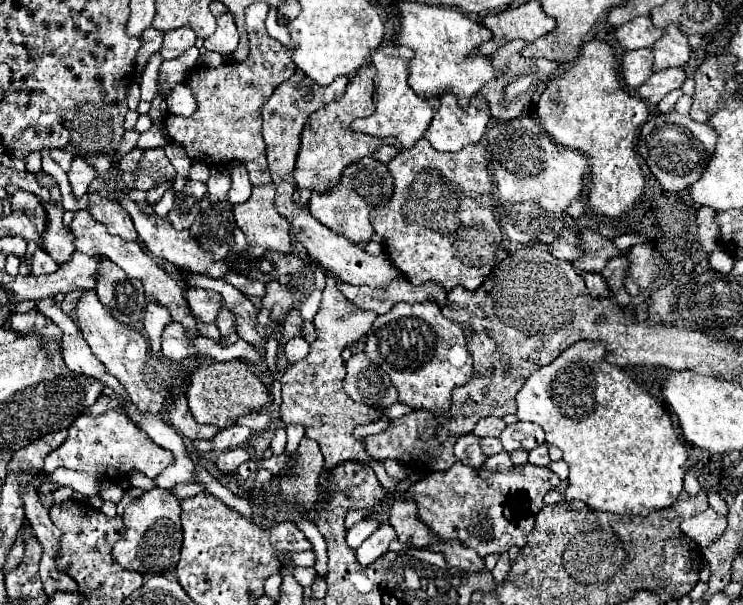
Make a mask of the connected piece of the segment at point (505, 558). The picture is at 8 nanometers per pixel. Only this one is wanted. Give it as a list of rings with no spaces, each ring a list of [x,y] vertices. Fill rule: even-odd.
[[[501,553],[501,555],[499,555],[499,561],[497,561],[497,565],[495,565],[495,569],[491,571],[497,583],[505,581],[505,577],[507,577],[507,573],[509,573],[509,567],[511,567],[509,555],[507,555],[507,553]]]

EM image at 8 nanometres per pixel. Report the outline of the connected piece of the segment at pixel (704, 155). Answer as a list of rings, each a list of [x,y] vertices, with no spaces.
[[[681,95],[669,113],[659,113],[641,127],[637,141],[637,151],[645,159],[651,173],[657,177],[665,191],[673,193],[685,191],[691,185],[691,181],[697,181],[697,177],[701,177],[705,165],[709,163],[709,157],[713,155],[713,145],[717,143],[717,133],[713,133],[713,129],[709,129],[707,123],[697,123],[689,117],[691,103],[693,99],[689,95]]]

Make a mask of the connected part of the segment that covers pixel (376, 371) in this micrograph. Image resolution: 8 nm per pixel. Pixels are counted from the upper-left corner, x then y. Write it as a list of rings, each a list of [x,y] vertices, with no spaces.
[[[365,353],[351,355],[345,363],[347,375],[343,379],[345,393],[365,405],[373,405],[375,409],[389,407],[397,401],[397,391],[389,381],[389,375],[373,363],[367,363]]]

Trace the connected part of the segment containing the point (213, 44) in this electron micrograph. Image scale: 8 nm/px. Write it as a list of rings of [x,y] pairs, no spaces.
[[[213,1],[209,5],[209,11],[217,19],[217,31],[205,39],[205,49],[217,51],[217,53],[233,53],[233,49],[239,43],[239,33],[237,33],[233,15],[221,1]]]

